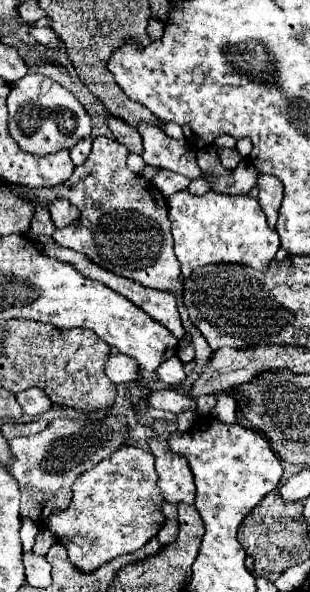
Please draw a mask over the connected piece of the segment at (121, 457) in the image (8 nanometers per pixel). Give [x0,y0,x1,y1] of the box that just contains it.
[49,446,163,572]

